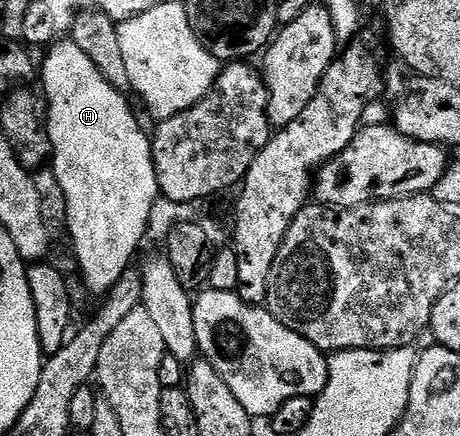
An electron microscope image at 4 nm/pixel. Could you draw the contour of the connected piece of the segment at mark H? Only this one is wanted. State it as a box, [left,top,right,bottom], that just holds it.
[42,41,160,297]

